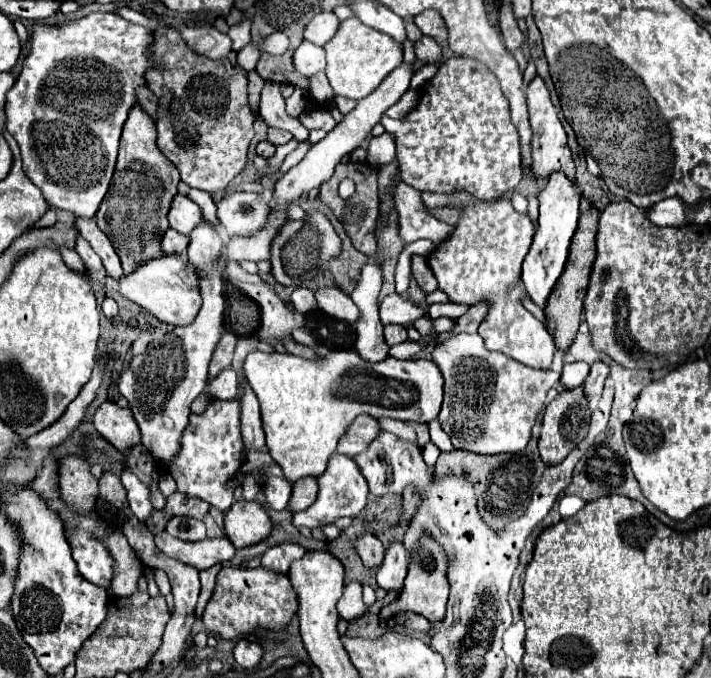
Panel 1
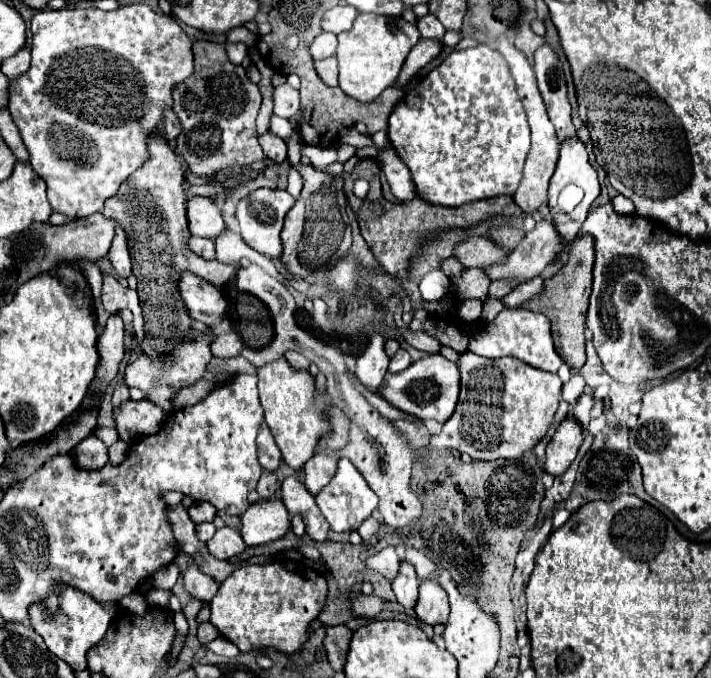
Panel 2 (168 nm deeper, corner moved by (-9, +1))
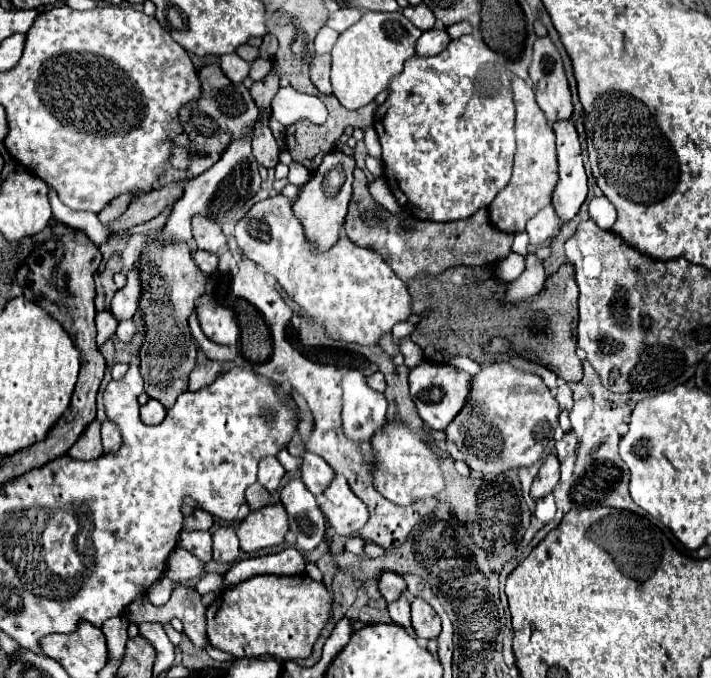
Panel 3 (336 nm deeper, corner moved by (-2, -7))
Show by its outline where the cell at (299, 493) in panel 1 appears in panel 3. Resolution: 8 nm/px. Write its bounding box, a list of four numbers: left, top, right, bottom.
[301,452,335,496]

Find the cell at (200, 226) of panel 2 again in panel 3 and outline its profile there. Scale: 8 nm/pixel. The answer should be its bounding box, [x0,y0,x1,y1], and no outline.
[193,216,227,252]

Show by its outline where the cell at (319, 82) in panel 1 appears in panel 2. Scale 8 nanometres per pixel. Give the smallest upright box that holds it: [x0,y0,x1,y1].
[314,56,338,86]

